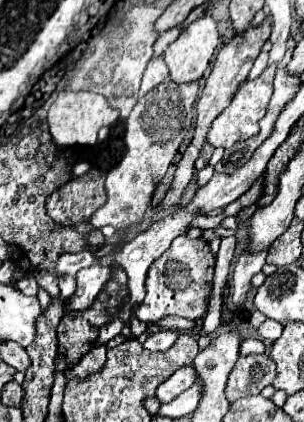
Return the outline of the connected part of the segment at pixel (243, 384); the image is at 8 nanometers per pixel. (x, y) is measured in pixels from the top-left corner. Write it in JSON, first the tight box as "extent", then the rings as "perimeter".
{"extent":[227,354,275,402],"perimeter":[[[251,354],[241,356],[229,374],[227,382],[227,398],[233,402],[243,396],[255,396],[265,386],[269,386],[275,378],[275,366],[269,362],[267,354]]]}

